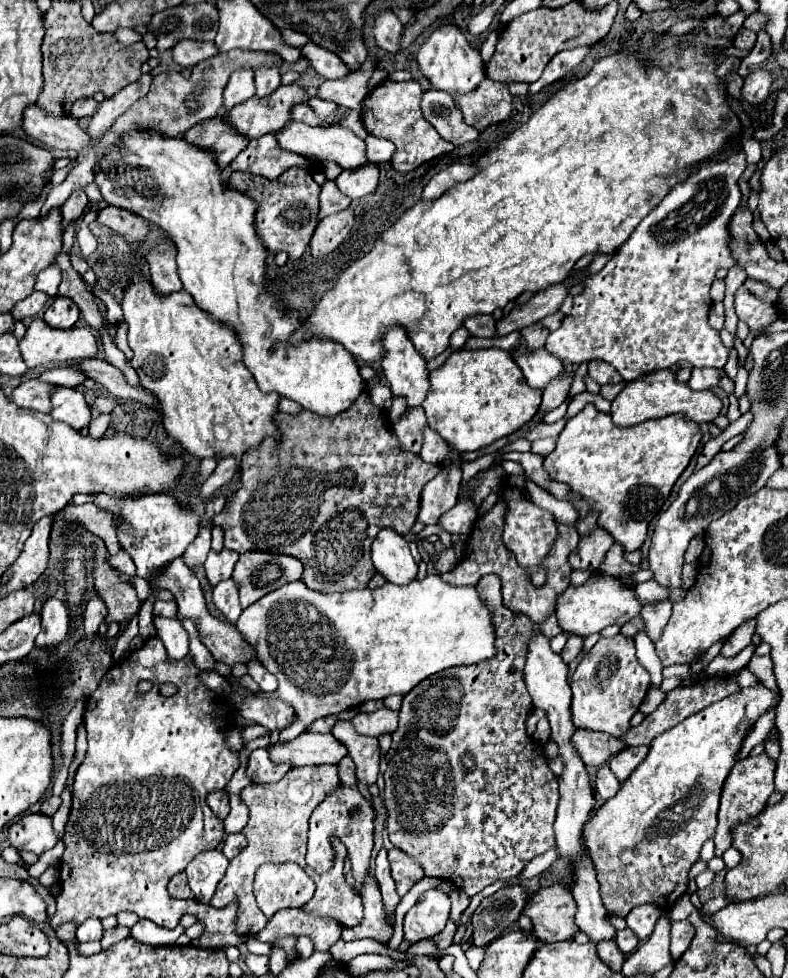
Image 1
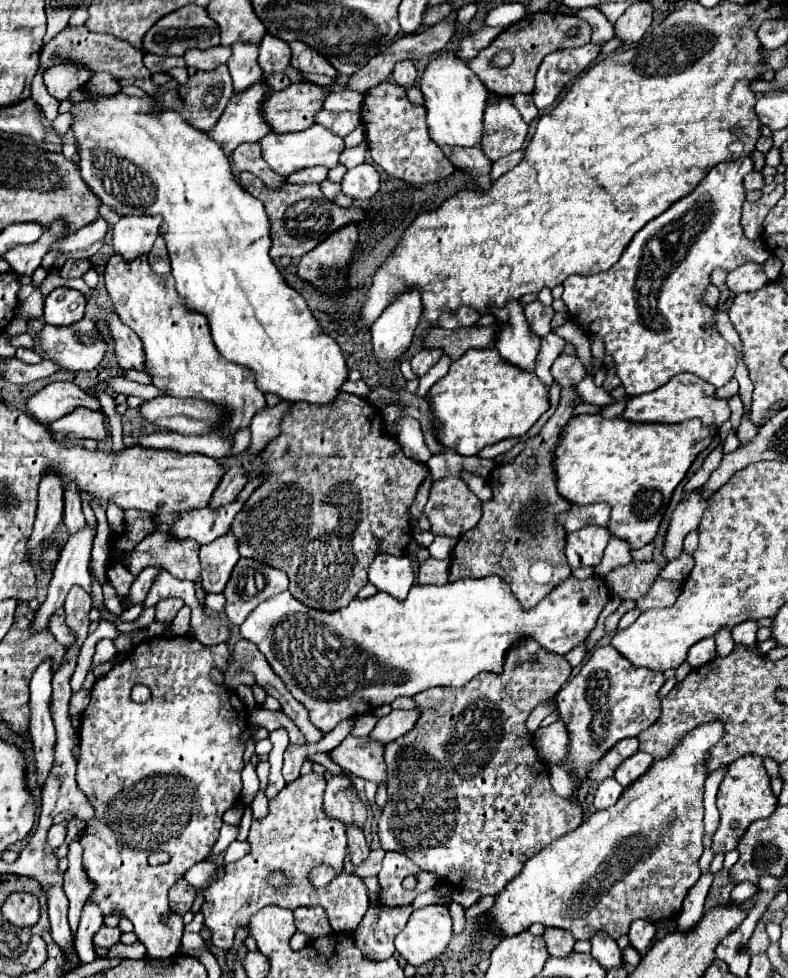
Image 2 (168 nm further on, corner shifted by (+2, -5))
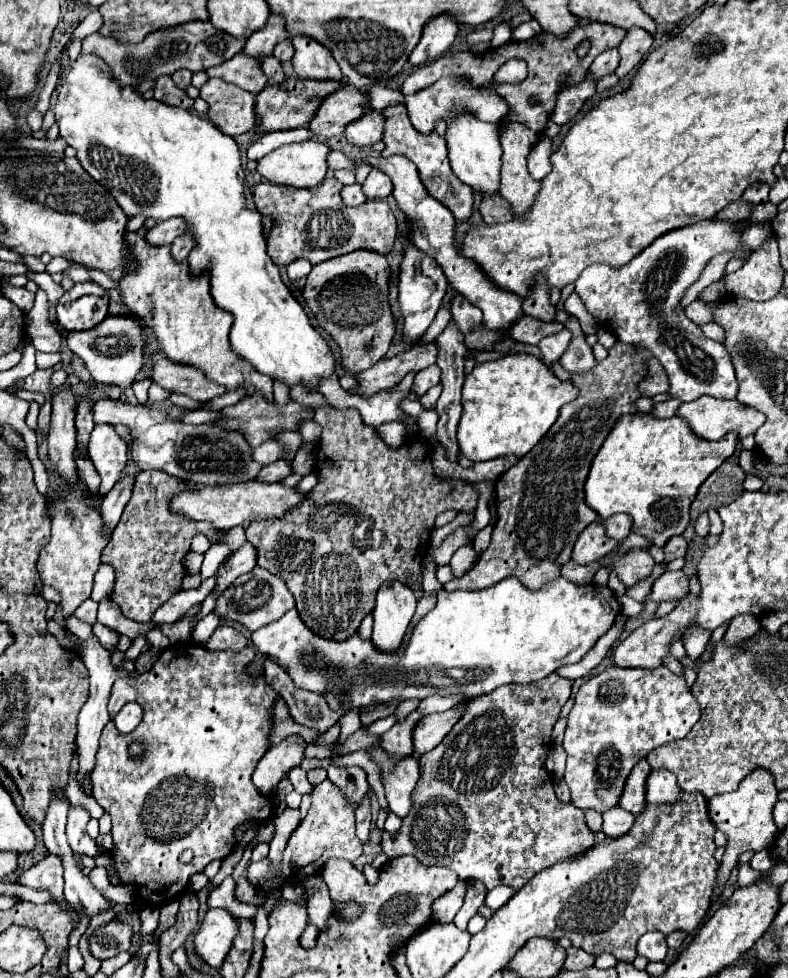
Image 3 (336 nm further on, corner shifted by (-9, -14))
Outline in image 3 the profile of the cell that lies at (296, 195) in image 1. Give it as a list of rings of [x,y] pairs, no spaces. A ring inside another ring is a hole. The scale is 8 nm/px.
[[[335,177],[325,179],[313,189],[295,189],[273,183],[259,183],[253,193],[253,201],[261,215],[271,215],[275,221],[267,239],[267,253],[275,265],[285,267],[295,259],[307,259],[311,265],[327,259],[369,249],[379,255],[387,255],[393,249],[397,221],[385,201],[365,201],[361,207],[347,207],[341,199],[341,183]]]

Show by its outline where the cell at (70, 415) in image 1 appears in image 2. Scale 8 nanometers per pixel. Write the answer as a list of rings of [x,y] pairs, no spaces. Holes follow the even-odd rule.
[[[86,408],[72,410],[70,414],[54,420],[50,424],[50,430],[58,438],[62,438],[66,434],[74,434],[76,438],[104,440],[104,436],[106,436],[102,414],[94,412],[94,410],[86,410]]]

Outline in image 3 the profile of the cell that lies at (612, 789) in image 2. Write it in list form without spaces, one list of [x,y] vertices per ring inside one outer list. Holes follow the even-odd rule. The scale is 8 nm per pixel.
[[[613,807],[603,815],[603,833],[609,839],[617,839],[625,835],[633,827],[633,823],[635,823],[635,817],[629,811],[621,807]]]

